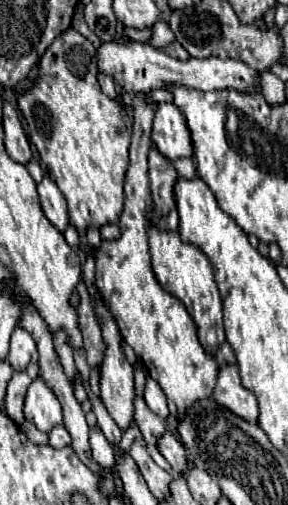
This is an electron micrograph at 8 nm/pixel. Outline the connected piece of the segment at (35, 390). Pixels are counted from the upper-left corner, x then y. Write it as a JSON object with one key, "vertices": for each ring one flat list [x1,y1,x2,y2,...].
{"vertices":[[41,377,33,379,33,383,27,389,25,419,45,433,49,433,55,425,63,425,61,403]]}

